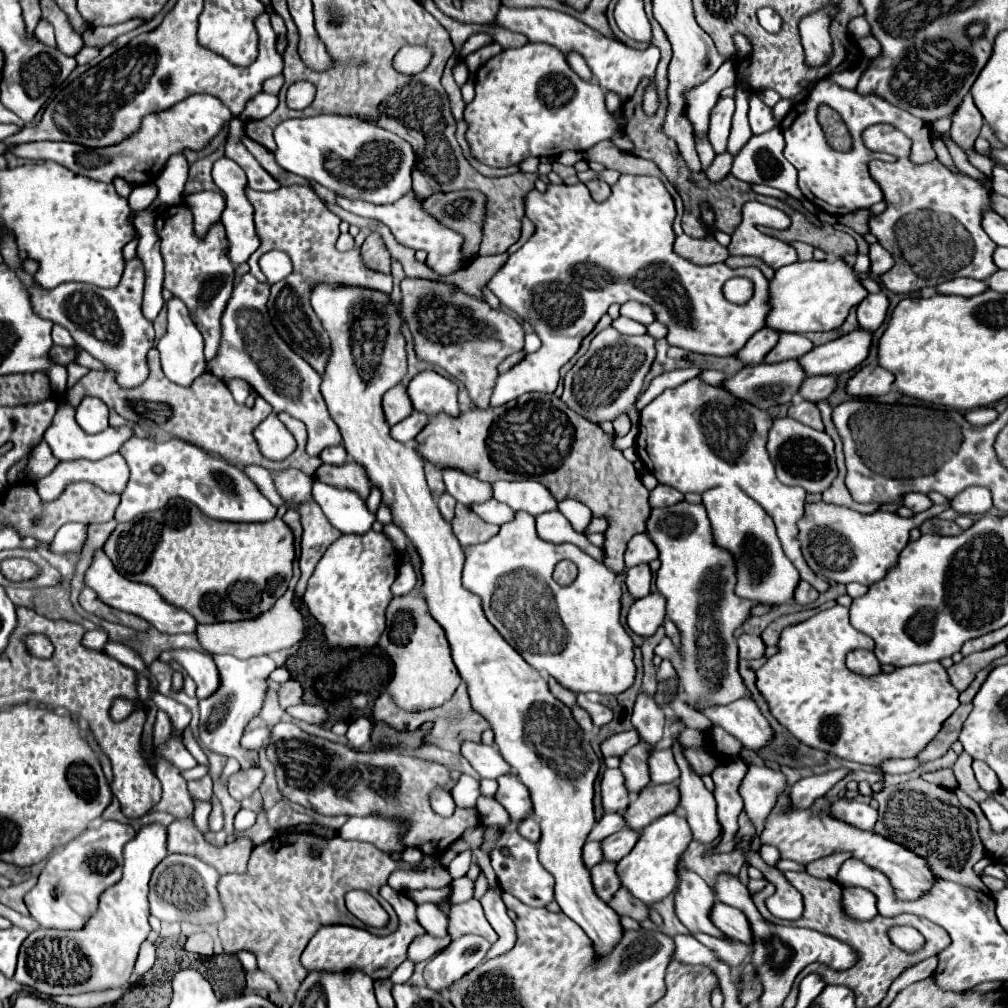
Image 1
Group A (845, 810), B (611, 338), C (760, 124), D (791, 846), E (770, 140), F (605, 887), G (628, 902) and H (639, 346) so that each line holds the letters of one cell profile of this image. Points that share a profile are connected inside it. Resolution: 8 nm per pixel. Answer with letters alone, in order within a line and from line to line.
A
B H
C
D
E
F
G

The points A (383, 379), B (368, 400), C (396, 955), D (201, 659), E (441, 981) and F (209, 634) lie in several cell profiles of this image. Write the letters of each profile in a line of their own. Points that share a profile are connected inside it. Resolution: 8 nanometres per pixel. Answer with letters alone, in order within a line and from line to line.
A B
C
D
E
F

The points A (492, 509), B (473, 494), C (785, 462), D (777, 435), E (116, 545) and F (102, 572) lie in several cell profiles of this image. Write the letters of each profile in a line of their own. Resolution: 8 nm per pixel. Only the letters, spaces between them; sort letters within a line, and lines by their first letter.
A
B
C D
E
F

